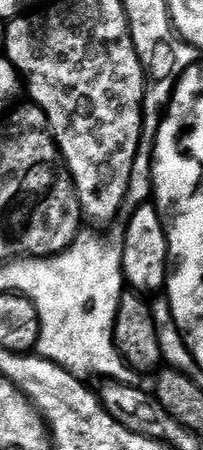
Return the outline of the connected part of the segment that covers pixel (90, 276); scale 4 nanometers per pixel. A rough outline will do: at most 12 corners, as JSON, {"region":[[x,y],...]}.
{"region":[[77,239],[40,284],[42,355],[147,389],[124,363],[119,247]]}

